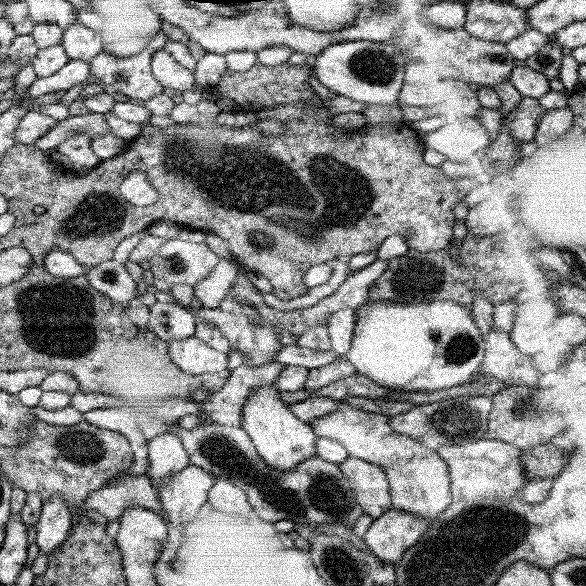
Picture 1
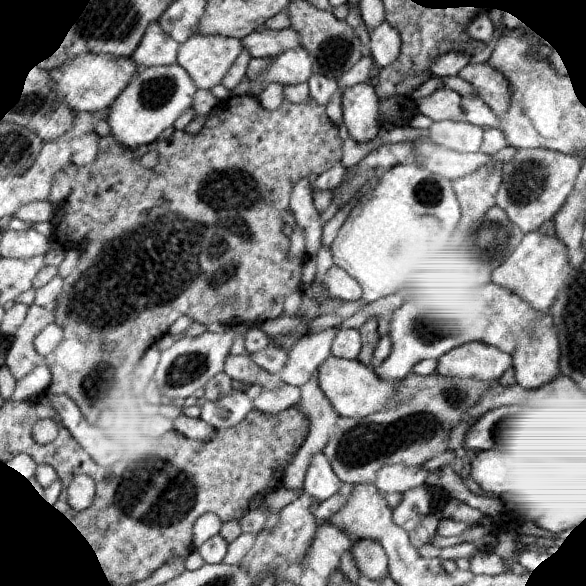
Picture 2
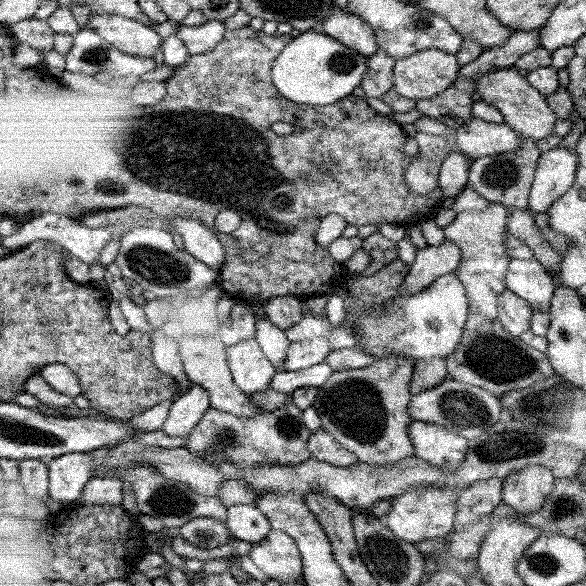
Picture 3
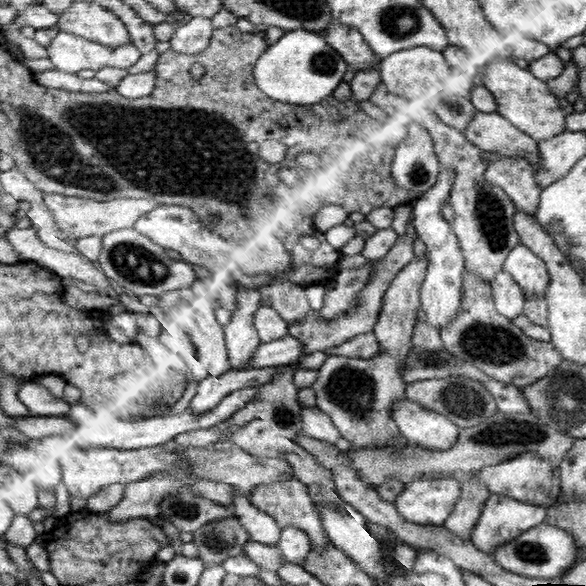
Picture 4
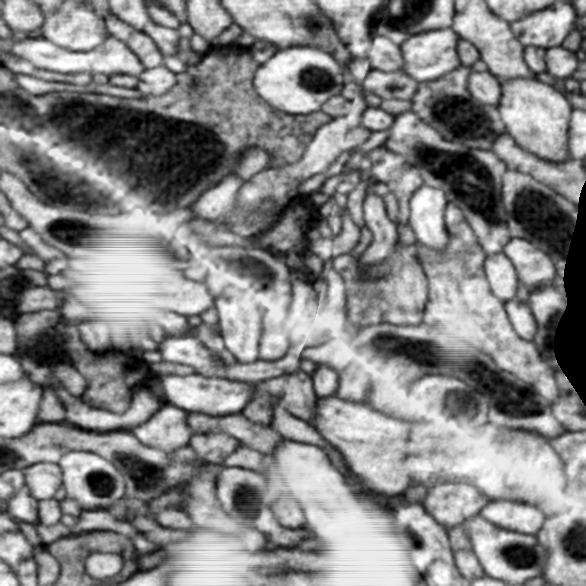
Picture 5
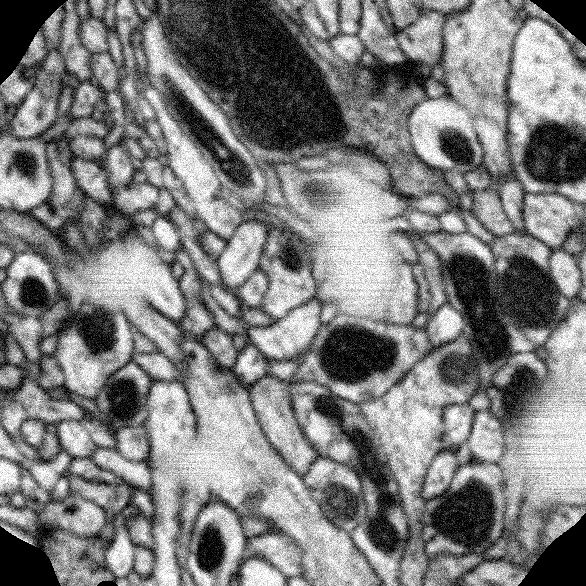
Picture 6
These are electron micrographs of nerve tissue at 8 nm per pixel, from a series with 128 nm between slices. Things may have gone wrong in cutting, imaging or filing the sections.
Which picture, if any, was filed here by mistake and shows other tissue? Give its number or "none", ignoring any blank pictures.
none

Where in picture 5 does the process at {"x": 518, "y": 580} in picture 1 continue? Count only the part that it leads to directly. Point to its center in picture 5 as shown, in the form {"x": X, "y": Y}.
{"x": 509, "y": 515}

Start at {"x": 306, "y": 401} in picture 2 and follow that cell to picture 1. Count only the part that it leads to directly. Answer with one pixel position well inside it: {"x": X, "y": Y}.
{"x": 226, "y": 406}

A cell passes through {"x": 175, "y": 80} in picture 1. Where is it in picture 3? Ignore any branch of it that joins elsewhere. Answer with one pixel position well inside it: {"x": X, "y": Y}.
{"x": 129, "y": 36}

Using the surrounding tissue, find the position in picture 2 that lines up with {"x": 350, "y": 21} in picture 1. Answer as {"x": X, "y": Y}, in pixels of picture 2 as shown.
{"x": 113, "y": 73}

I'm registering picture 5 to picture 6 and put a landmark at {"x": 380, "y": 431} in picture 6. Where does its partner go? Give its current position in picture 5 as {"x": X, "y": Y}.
{"x": 444, "y": 325}

